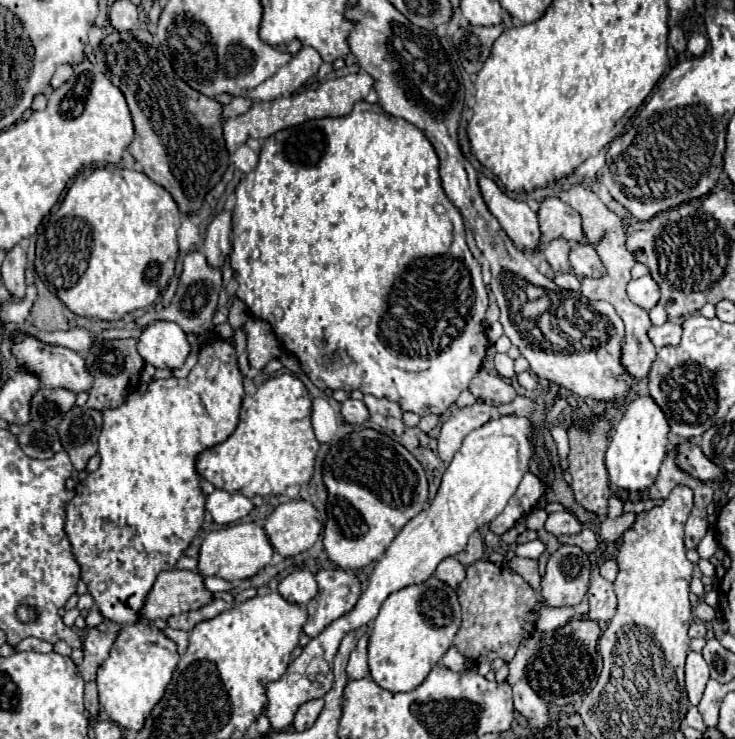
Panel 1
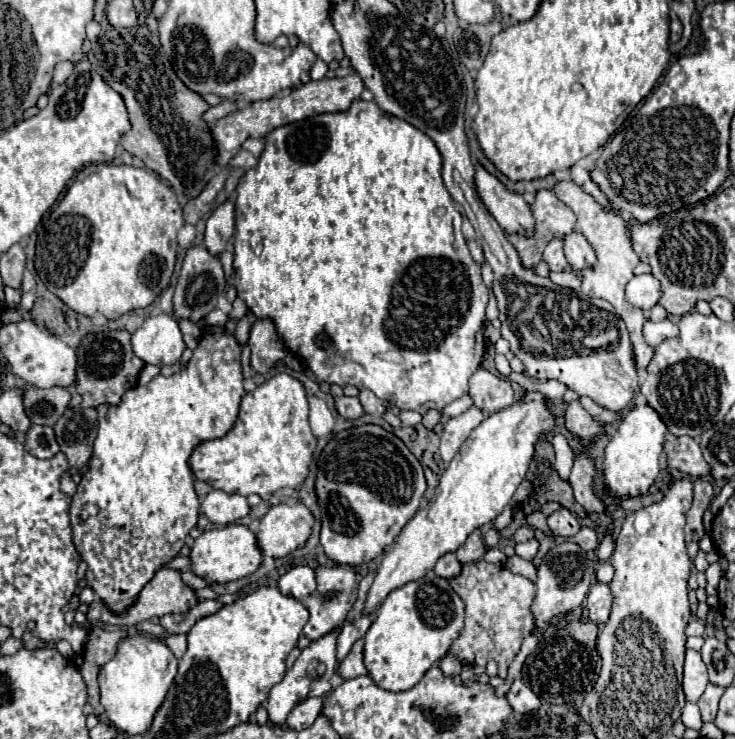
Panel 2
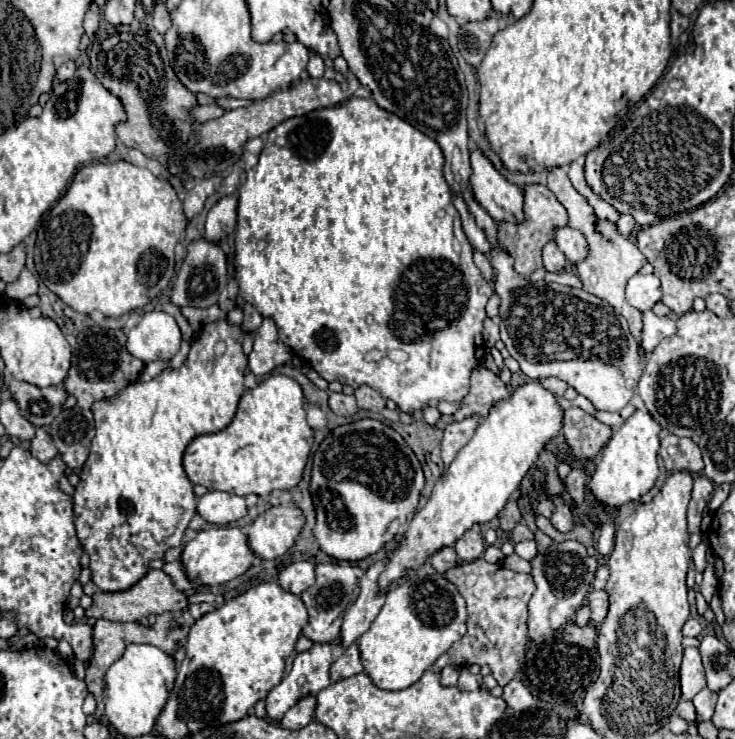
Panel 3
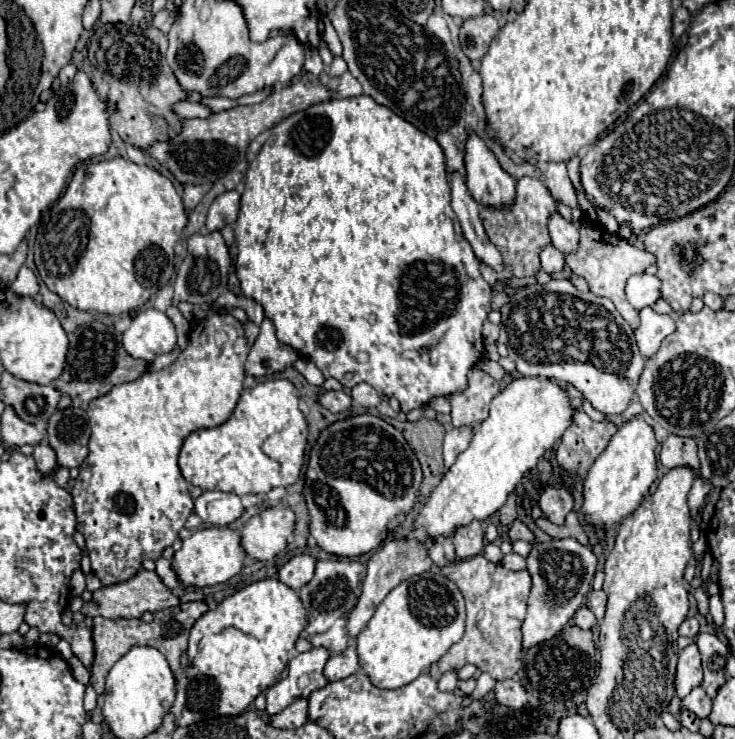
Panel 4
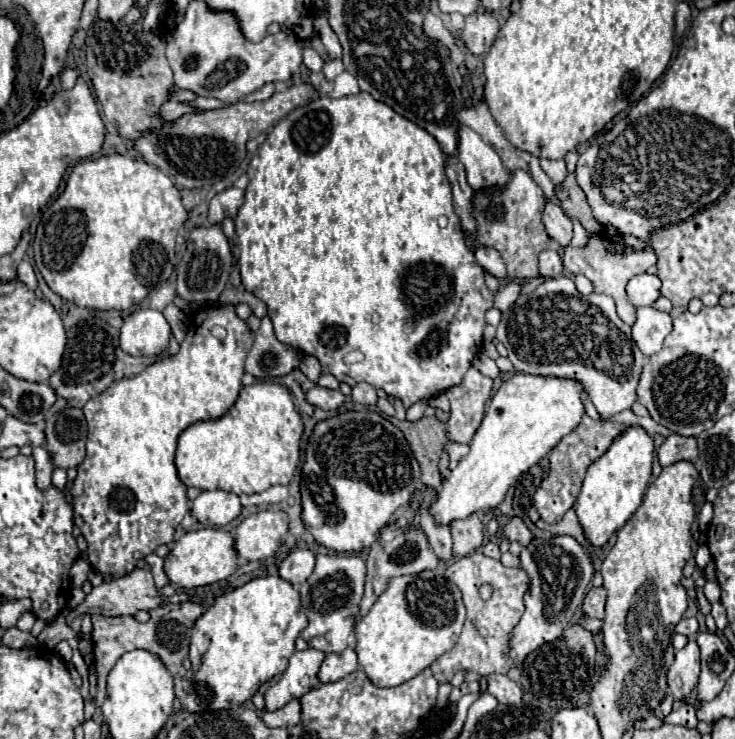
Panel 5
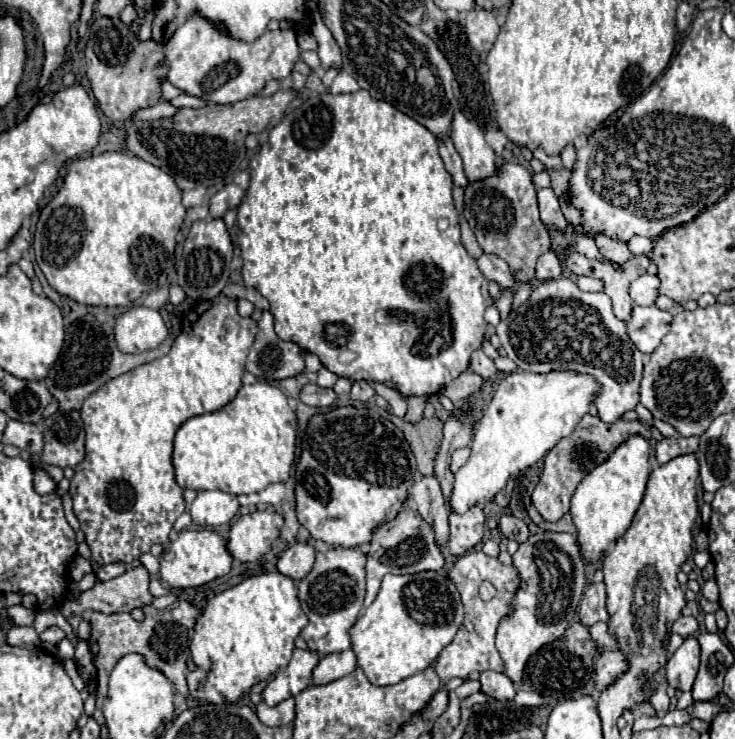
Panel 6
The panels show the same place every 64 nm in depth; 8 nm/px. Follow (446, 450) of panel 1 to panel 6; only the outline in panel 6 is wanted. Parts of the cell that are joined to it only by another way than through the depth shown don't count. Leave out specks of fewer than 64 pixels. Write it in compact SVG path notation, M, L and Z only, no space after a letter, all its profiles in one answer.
M462 448L462 450L456 450L452 454L452 464L450 464L450 470L452 472L458 472L466 462L468 462L468 456L470 456L470 448Z

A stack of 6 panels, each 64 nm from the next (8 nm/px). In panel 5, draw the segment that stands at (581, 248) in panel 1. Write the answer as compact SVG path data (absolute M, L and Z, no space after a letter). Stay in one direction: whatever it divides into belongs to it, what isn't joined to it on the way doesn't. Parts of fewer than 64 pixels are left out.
M546 196L546 204L544 204L542 222L544 222L550 238L556 240L562 248L566 248L570 244L570 240L572 240L572 220L548 196Z

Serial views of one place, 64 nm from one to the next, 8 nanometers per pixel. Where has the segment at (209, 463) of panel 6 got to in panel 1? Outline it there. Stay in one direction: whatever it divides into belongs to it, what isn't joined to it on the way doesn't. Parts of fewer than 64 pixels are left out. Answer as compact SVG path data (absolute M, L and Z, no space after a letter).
M278 374L270 380L266 380L254 394L246 394L242 400L242 410L240 410L240 422L236 430L220 444L206 448L204 452L198 454L196 458L196 470L198 474L214 484L214 488L226 490L226 492L240 492L248 498L260 494L260 496L270 496L270 494L284 494L288 486L302 486L312 478L314 472L314 458L318 454L318 440L312 432L310 424L310 414L312 414L312 400L308 396L306 386L290 376L290 374Z

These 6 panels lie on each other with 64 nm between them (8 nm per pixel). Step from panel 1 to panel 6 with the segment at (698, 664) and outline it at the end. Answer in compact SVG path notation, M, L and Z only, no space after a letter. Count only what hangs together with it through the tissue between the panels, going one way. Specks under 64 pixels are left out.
M688 636L682 646L666 662L668 684L676 690L690 692L700 664L700 644L696 636Z

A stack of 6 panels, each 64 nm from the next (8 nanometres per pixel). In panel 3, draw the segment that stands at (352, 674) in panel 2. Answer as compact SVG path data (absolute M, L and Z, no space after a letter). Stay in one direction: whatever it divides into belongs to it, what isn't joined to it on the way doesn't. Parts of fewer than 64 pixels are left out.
M352 644L342 652L342 656L338 660L334 660L334 664L330 668L330 678L336 682L336 680L342 680L342 678L350 678L354 674L360 674L362 670L364 668L362 668L362 662L360 662L358 646Z

